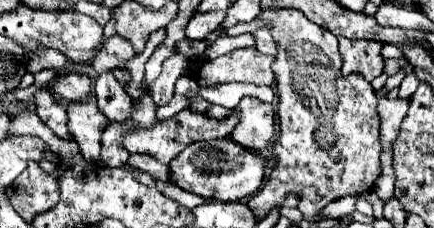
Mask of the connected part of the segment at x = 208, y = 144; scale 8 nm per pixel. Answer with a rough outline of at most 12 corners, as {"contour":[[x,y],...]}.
{"contour":[[231,137],[191,143],[173,183],[207,201],[261,189],[269,159]]}

